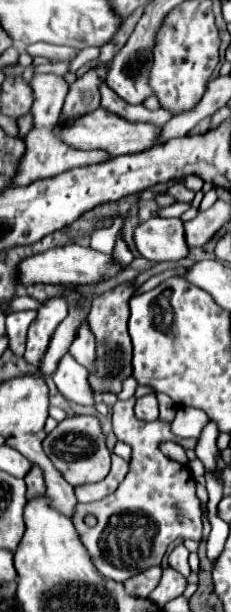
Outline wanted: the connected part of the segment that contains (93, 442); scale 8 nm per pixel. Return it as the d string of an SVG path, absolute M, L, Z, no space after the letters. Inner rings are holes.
M72 415L58 423L58 427L44 439L44 453L62 473L62 477L74 487L98 483L110 471L110 451L106 447L106 437L100 429L98 419L90 415Z

